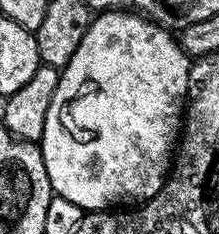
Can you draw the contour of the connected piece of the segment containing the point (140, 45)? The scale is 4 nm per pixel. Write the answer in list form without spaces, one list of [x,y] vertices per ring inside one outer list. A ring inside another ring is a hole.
[[[154,24],[143,25],[147,26],[129,27],[127,34],[120,36],[119,42],[102,42],[101,39],[95,38],[94,29],[87,30],[81,44],[77,44],[77,52],[73,52],[73,60],[69,60],[69,64],[62,67],[57,92],[53,92],[53,100],[49,104],[49,112],[45,116],[41,149],[45,160],[45,172],[51,181],[52,191],[60,198],[73,200],[73,204],[77,204],[84,212],[127,208],[132,204],[149,201],[153,196],[157,196],[157,192],[161,192],[173,165],[173,151],[176,149],[177,139],[180,137],[181,127],[185,121],[185,103],[192,59],[188,58],[187,53],[179,47],[178,41],[163,27]],[[151,41],[155,41],[156,46],[151,46]]]

